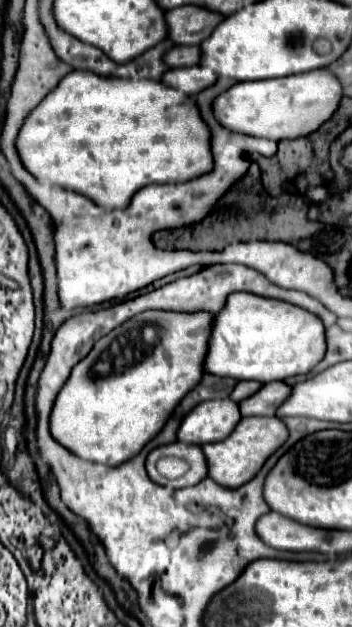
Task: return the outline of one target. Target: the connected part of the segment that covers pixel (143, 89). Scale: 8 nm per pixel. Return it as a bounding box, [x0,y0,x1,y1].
[17,72,213,208]

